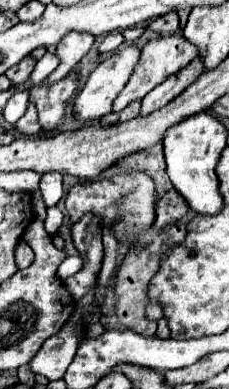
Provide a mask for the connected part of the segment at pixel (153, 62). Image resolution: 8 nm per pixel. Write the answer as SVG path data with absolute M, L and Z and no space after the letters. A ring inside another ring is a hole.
M174 34L174 36L168 36L168 38L160 36L160 38L154 38L154 40L146 42L146 46L142 48L142 58L140 58L138 66L134 68L134 72L132 72L128 84L124 86L124 90L114 100L114 110L122 110L132 100L142 100L158 82L162 82L170 74L176 74L182 66L186 66L196 56L198 56L198 46L194 46L182 34Z

